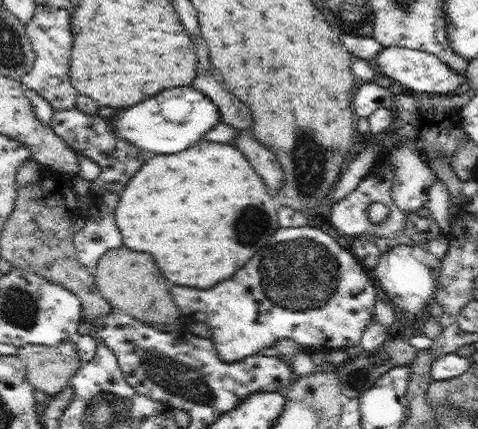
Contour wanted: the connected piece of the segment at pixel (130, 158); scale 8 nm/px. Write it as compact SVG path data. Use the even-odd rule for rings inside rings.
M75 108L66 110L54 110L50 127L65 140L74 150L75 154L82 153L96 164L100 165L101 173L91 181L90 194L93 204L87 209L88 216L82 230L73 235L73 243L77 259L89 269L90 274L96 275L96 268L100 257L110 248L124 246L122 234L114 220L114 210L120 200L120 192L126 188L128 180L140 170L144 164L145 152L142 152L135 144L124 139L119 139L113 131L113 118L94 115L90 117Z

